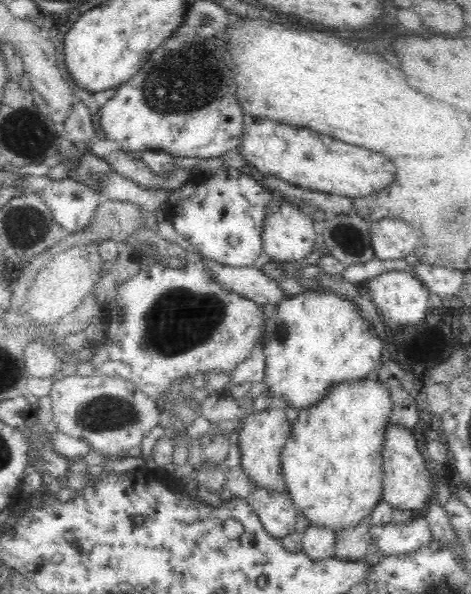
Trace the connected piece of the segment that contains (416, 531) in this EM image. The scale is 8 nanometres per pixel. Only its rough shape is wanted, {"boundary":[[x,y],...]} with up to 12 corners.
{"boundary":[[416,514],[400,525],[372,525],[371,545],[382,556],[416,551],[432,540]]}

